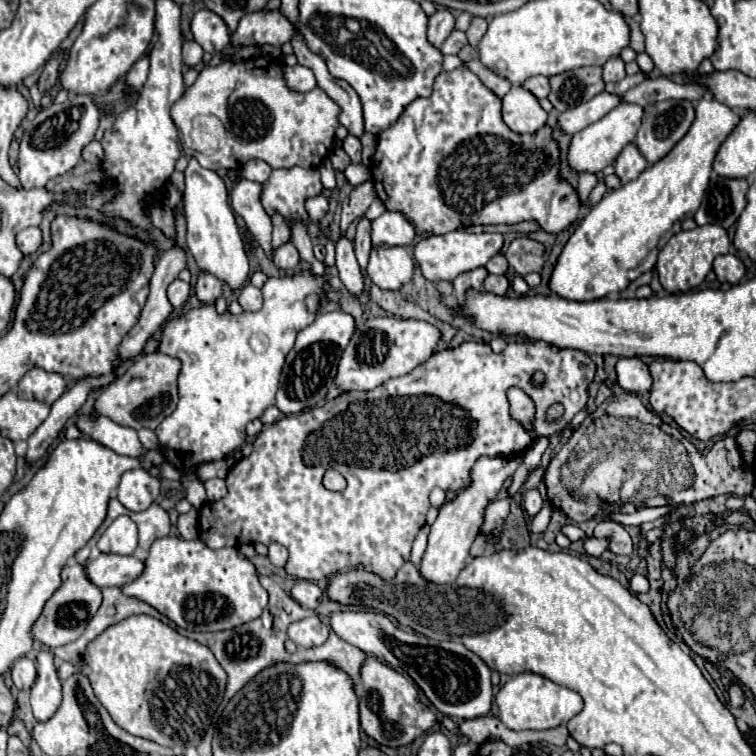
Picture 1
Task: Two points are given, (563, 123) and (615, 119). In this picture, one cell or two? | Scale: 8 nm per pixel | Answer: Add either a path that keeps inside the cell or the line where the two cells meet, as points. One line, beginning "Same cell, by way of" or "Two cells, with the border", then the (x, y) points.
Two cells, with the border (572, 137), (576, 132), (584, 130), (584, 128), (593, 124), (596, 120), (603, 118), (610, 110), (613, 110), (621, 103)

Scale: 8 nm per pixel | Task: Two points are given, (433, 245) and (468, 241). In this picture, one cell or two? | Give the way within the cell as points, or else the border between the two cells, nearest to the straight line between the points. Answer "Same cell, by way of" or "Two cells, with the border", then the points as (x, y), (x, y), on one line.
Same cell, by way of (451, 247)

